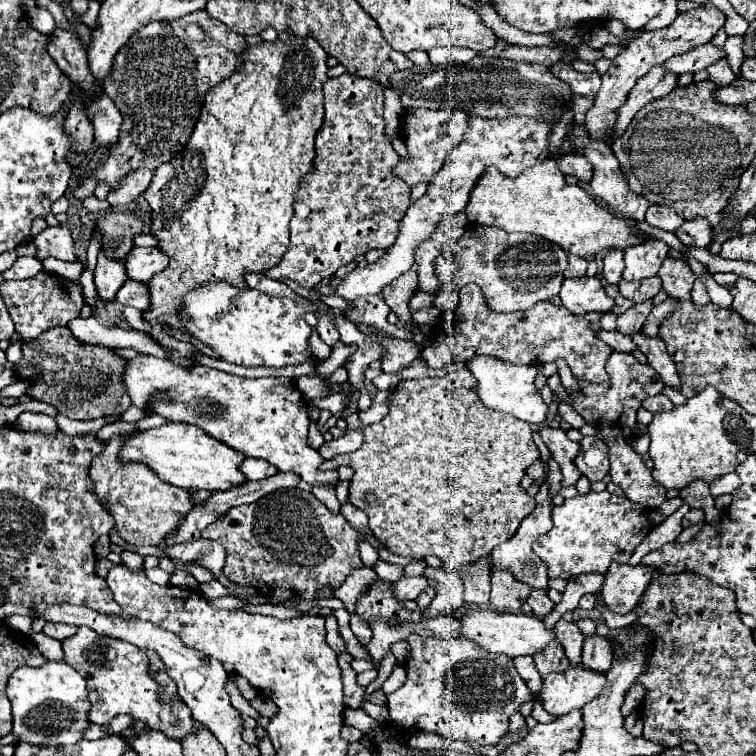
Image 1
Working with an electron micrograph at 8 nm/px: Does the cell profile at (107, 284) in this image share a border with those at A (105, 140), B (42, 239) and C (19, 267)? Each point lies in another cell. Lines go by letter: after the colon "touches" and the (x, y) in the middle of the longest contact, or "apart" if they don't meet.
A: apart
B: apart
C: apart

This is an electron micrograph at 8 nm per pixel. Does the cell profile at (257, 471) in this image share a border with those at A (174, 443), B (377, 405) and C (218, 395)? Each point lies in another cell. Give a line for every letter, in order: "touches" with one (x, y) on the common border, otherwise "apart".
A: touches (240, 470)
B: apart
C: touches (263, 459)

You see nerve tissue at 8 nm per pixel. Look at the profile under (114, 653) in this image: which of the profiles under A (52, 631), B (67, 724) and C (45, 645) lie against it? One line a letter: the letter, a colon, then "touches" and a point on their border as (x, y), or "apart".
A: touches (71, 635)
B: touches (86, 687)
C: touches (62, 650)

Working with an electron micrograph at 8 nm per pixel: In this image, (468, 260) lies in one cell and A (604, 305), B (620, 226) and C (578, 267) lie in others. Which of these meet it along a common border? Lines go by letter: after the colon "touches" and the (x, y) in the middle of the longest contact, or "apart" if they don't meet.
A: touches (560, 286)
B: touches (523, 232)
C: touches (567, 266)

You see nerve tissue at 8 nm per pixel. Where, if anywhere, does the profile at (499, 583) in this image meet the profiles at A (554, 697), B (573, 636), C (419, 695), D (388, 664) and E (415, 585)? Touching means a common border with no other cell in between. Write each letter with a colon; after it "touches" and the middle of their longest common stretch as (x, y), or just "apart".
A: apart
B: apart
C: apart
D: apart
E: apart

